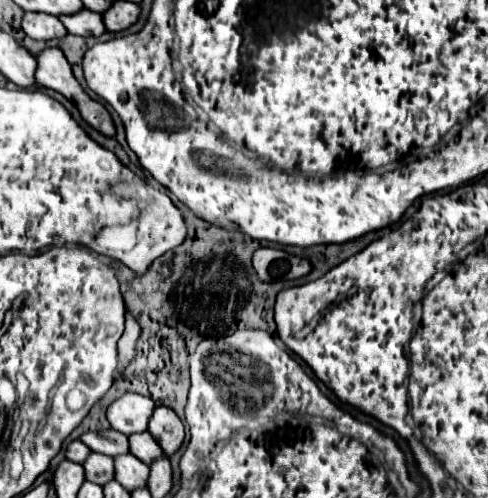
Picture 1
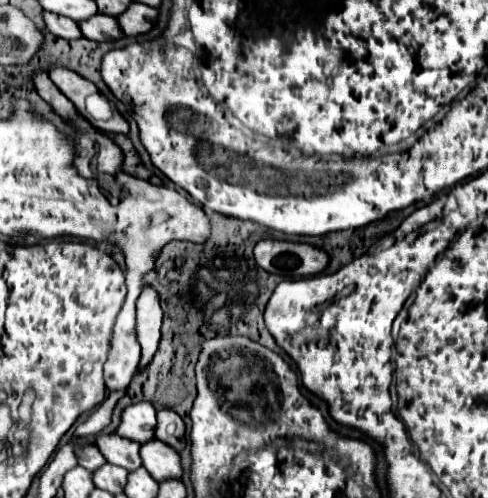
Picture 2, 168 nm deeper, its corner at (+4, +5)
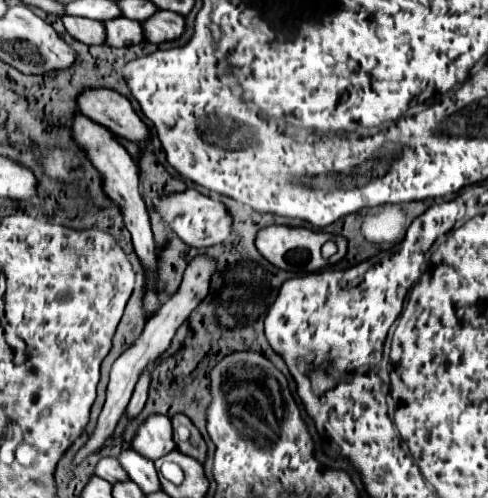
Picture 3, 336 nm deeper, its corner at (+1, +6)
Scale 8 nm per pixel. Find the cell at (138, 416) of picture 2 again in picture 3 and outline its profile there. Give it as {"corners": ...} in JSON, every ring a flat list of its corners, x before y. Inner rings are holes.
{"corners":[[161,414,149,416,133,440,133,450,137,450,141,456,145,456,151,462,173,452,175,448,177,444,173,442,171,420]]}

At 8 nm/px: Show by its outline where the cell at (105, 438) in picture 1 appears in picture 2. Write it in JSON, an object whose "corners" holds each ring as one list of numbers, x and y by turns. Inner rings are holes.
{"corners":[[116,433,110,435,98,435,96,437,96,447,100,449,100,453,106,457,108,463,124,467,126,471,134,471,136,467,140,467,140,443,130,441,126,437,120,437]]}

